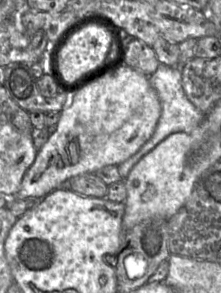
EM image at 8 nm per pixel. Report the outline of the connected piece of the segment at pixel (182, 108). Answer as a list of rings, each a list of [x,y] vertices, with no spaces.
[[[160,64],[157,70],[149,76],[149,81],[159,96],[161,102],[161,115],[151,138],[134,155],[118,165],[118,170],[123,180],[126,179],[134,165],[154,147],[156,147],[162,140],[172,133],[188,133],[193,131],[205,117],[205,115],[189,101],[184,92],[182,86],[181,68],[169,67]]]

